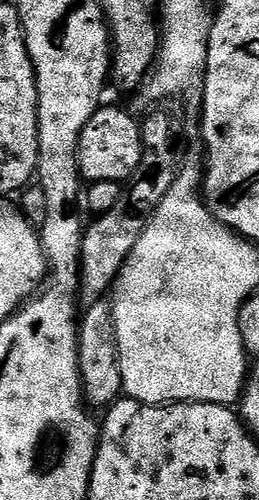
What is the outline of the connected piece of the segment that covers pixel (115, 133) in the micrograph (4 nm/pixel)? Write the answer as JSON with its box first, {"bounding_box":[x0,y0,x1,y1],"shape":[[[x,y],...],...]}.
{"bounding_box":[76,105,142,184],"shape":[[[101,105],[94,117],[86,121],[82,137],[78,141],[76,164],[80,170],[81,180],[88,183],[114,181],[123,184],[132,178],[134,169],[138,169],[138,161],[142,161],[142,137],[138,119],[120,107]]]}

